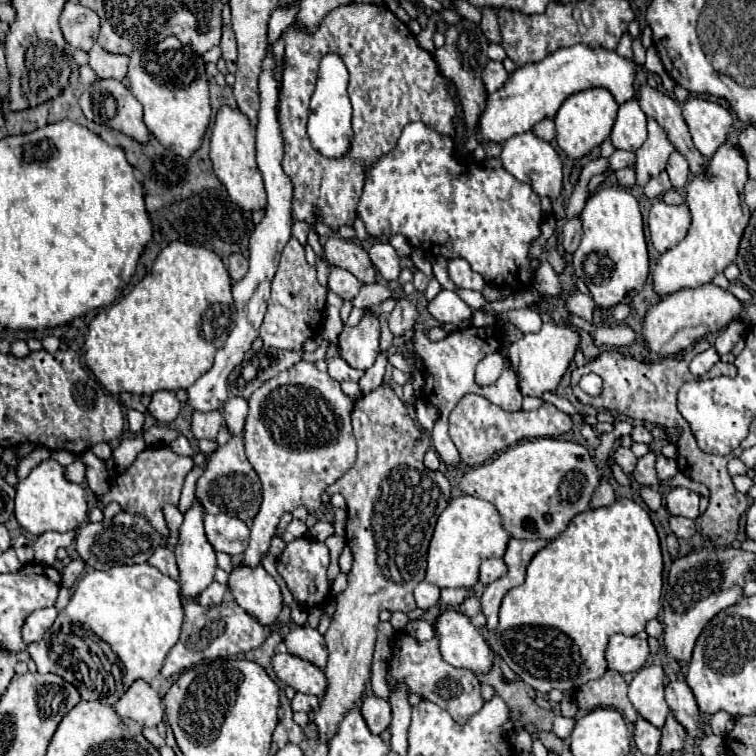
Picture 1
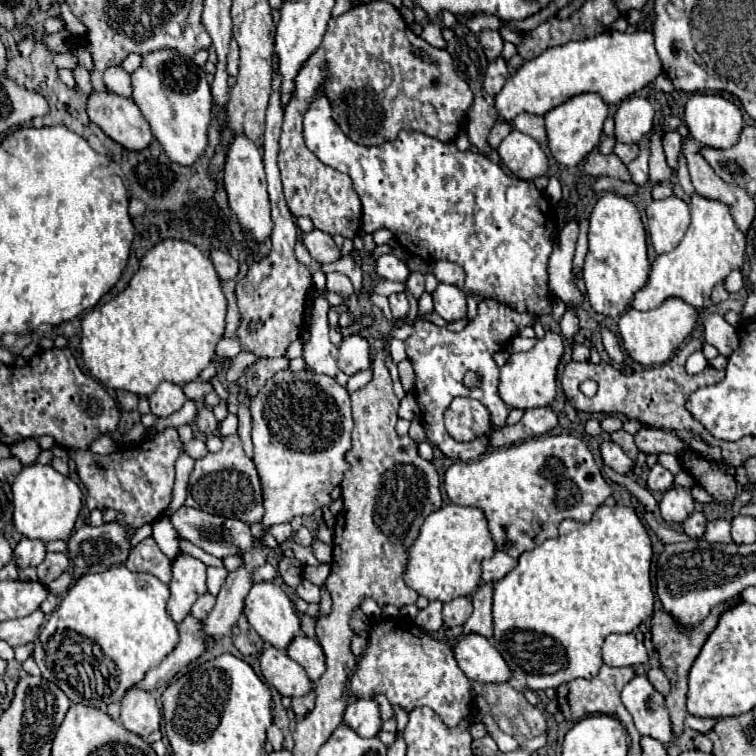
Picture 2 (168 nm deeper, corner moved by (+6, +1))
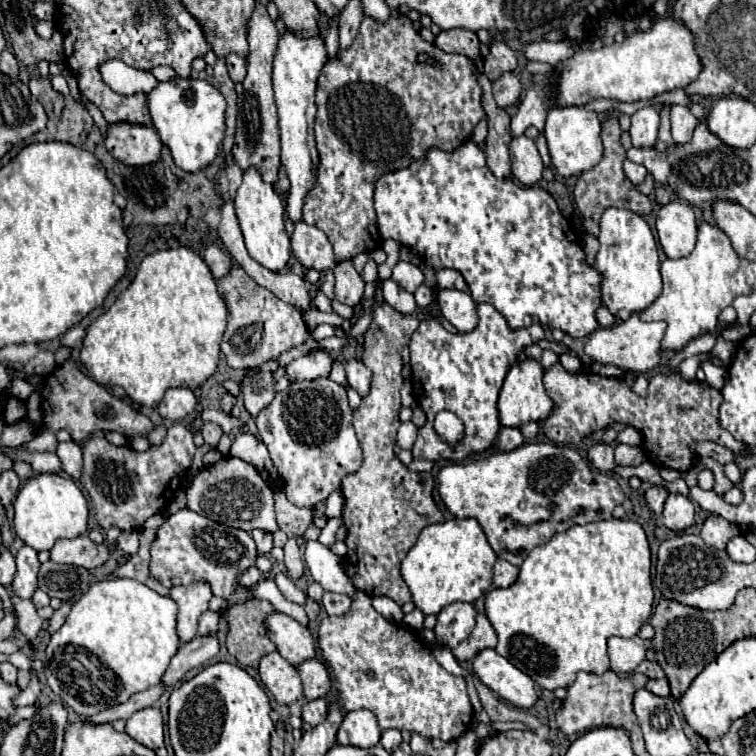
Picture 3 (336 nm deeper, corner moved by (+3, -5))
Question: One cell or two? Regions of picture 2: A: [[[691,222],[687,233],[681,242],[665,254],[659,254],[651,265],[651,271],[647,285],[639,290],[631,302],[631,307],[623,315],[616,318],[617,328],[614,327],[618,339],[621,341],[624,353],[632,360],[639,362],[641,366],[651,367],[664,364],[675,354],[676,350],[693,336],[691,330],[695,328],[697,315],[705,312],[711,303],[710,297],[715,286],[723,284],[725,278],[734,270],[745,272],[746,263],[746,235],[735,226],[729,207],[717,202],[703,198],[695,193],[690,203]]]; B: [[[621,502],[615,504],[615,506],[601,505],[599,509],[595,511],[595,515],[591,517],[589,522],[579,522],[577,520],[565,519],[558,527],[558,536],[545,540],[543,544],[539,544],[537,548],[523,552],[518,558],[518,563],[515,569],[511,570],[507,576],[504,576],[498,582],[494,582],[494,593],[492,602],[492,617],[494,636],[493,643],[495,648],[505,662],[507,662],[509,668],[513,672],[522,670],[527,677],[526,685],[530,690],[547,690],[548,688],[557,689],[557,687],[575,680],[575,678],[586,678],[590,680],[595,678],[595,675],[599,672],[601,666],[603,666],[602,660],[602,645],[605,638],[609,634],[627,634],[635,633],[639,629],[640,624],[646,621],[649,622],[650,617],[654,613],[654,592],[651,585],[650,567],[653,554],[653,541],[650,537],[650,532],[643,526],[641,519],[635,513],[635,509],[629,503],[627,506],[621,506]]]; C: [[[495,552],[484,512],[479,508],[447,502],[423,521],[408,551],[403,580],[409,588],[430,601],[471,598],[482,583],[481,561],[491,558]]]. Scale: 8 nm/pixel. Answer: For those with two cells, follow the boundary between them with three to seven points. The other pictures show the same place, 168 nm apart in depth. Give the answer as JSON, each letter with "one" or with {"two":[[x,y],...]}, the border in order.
{"A":{"two":[[631,307],[640,310],[653,309],[668,297],[678,297],[692,305],[699,313]]},"B":"one","C":"one"}

